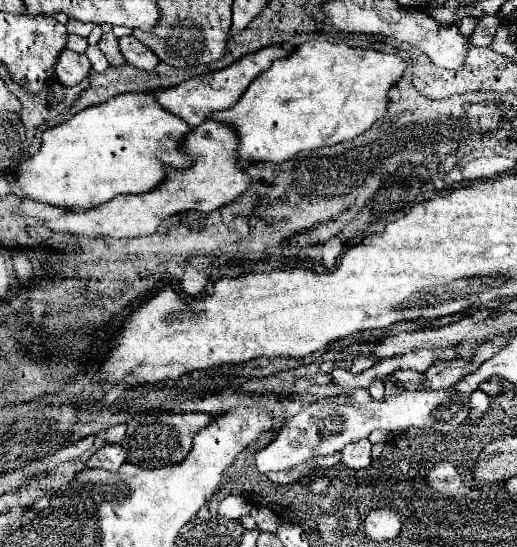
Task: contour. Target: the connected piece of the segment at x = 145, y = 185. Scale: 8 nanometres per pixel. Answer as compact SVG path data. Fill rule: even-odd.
M154 92L118 94L102 104L84 108L66 124L46 130L40 150L16 168L16 182L26 198L76 212L100 206L118 194L146 194L162 184L166 168L190 168L192 160L182 152L182 142L190 132L192 128L182 118L170 114L158 104Z

